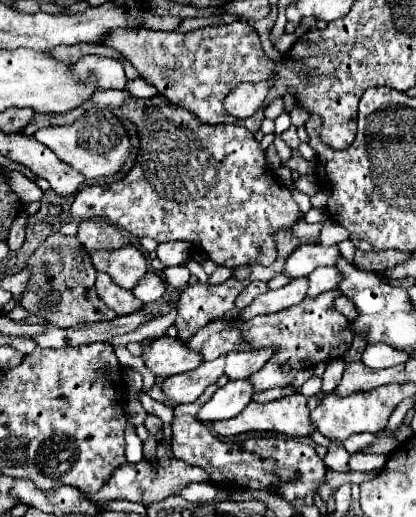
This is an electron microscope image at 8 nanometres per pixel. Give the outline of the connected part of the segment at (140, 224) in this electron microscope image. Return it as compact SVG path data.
M155 95L155 97L149 97L149 99L137 99L137 97L131 97L123 103L121 107L121 113L125 119L129 119L135 127L137 127L137 137L139 137L139 151L137 151L137 159L135 159L135 165L133 169L119 181L111 181L107 185L87 185L83 187L73 203L71 203L71 217L79 217L79 219L91 219L91 217L105 217L109 223L117 225L119 229L131 233L133 237L151 237L155 239L157 243L165 243L165 241L189 241L193 243L197 249L205 251L209 255L209 259L221 267L229 267L229 269L235 269L239 265L271 265L277 257L277 243L275 243L275 233L279 229L291 229L303 215L301 215L301 209L299 205L295 203L293 199L293 193L289 187L285 187L283 183L277 181L275 173L269 169L267 161L265 161L265 151L261 149L259 141L255 141L253 133L247 131L245 127L241 125L231 125L231 123L221 123L221 125L205 125L201 121L197 121L197 117L193 117L193 113L189 113L187 109L183 107L177 107L173 105L171 101L167 101L165 97L161 95Z

